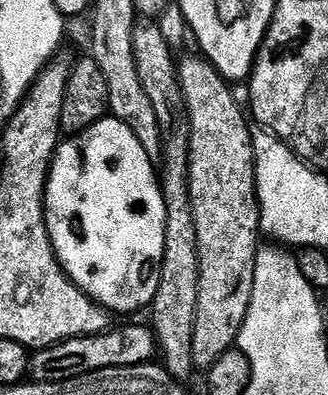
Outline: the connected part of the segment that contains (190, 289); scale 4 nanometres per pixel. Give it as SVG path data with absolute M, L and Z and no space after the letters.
M136 20L132 31L133 60L137 62L137 76L141 79L141 87L145 87L145 95L149 95L153 103L153 112L157 114L157 123L161 125L163 136L163 160L161 162L161 188L165 207L167 208L167 222L165 223L165 255L159 272L159 282L155 298L150 303L149 328L155 335L158 356L161 364L170 377L184 379L190 373L196 372L195 360L193 359L193 327L195 326L195 308L197 307L197 283L199 282L199 256L197 255L197 231L195 220L191 210L191 192L187 182L187 108L185 107L183 92L179 87L179 72L177 59L171 55L172 42L161 35L161 27L158 20Z

